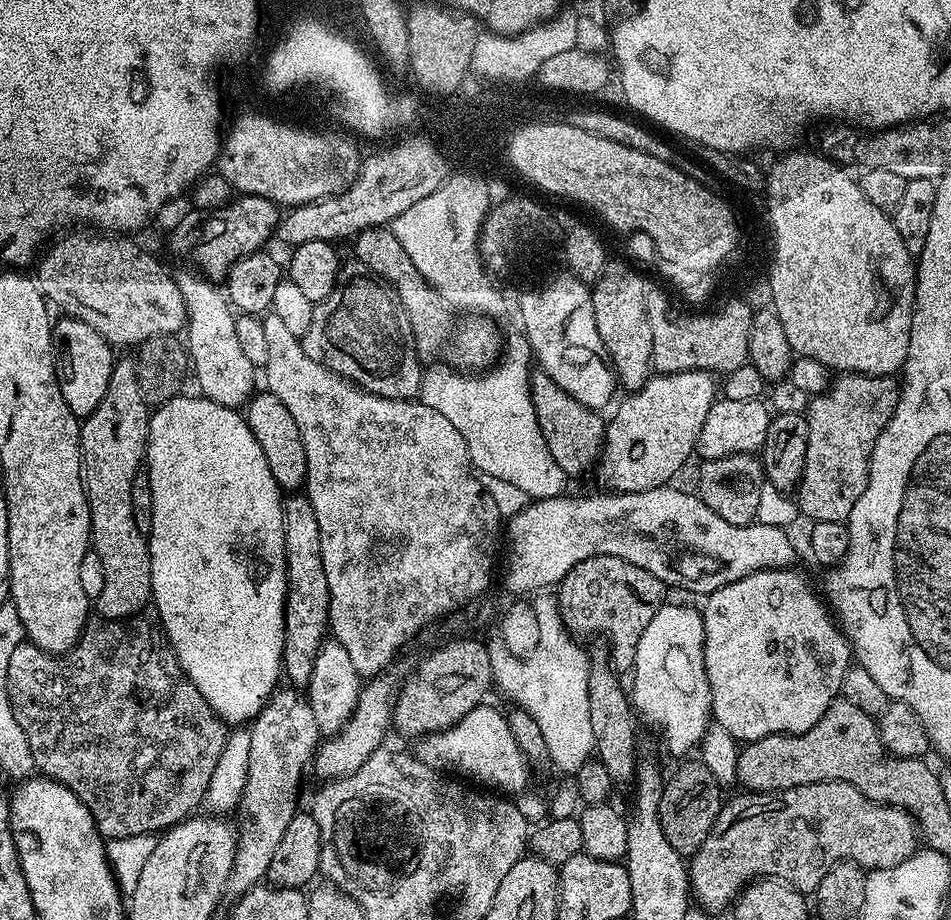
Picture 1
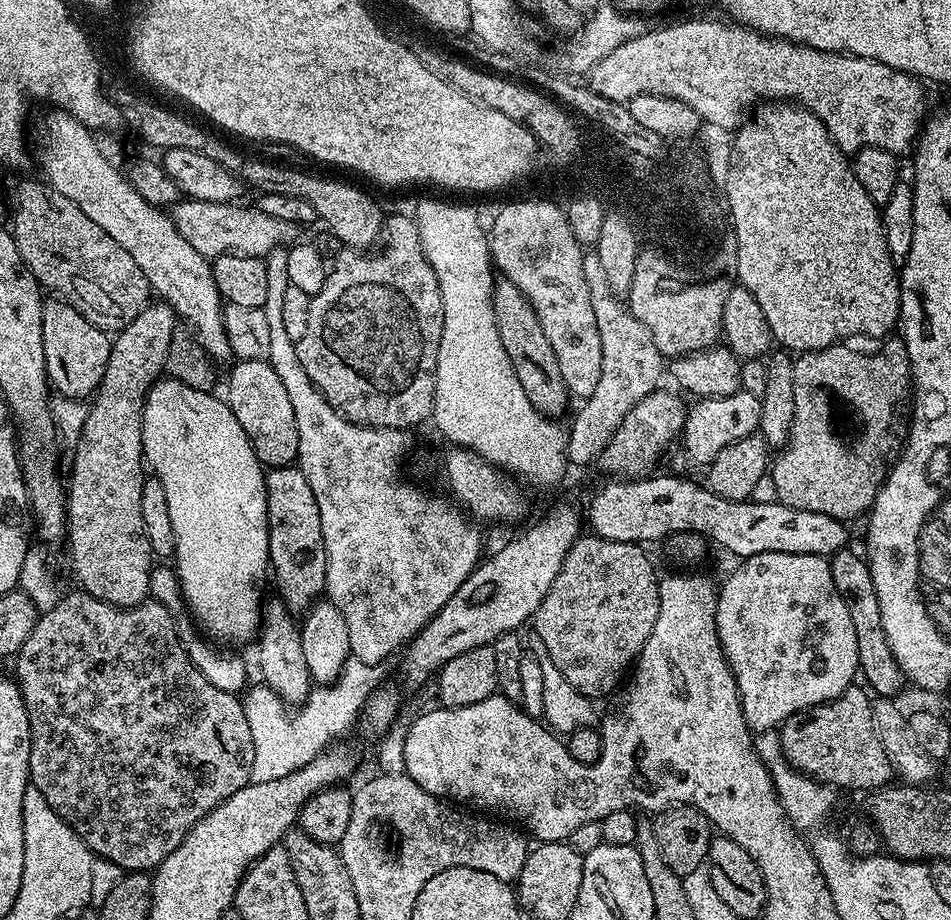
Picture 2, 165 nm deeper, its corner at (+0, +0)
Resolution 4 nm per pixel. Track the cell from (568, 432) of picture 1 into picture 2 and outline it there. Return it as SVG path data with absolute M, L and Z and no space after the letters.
M500 278L492 285L492 305L496 315L496 325L498 326L498 338L502 338L502 346L506 350L506 358L510 358L510 366L514 366L514 374L518 374L518 383L522 385L522 391L526 398L530 398L530 406L538 410L549 418L560 418L560 415L568 408L570 393L566 382L562 378L562 370L558 367L558 358L554 355L554 346L550 346L550 338L546 338L546 330L542 330L542 322L538 322L538 314L534 306L514 286L514 282Z

